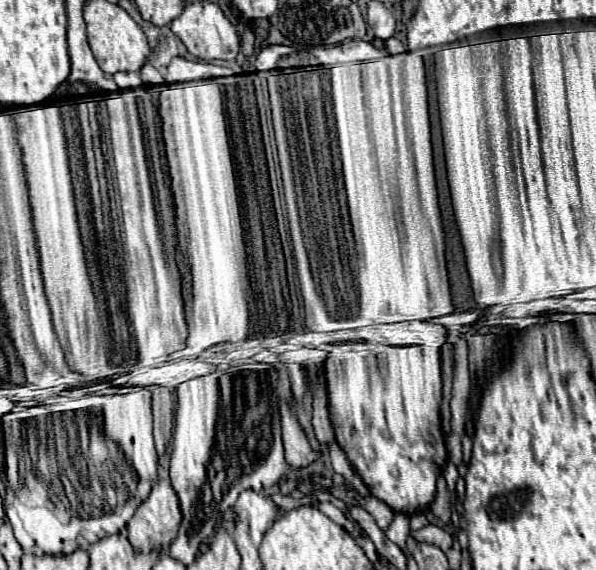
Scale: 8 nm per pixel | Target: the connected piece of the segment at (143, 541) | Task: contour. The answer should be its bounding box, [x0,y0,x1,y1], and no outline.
[128,480,182,554]

